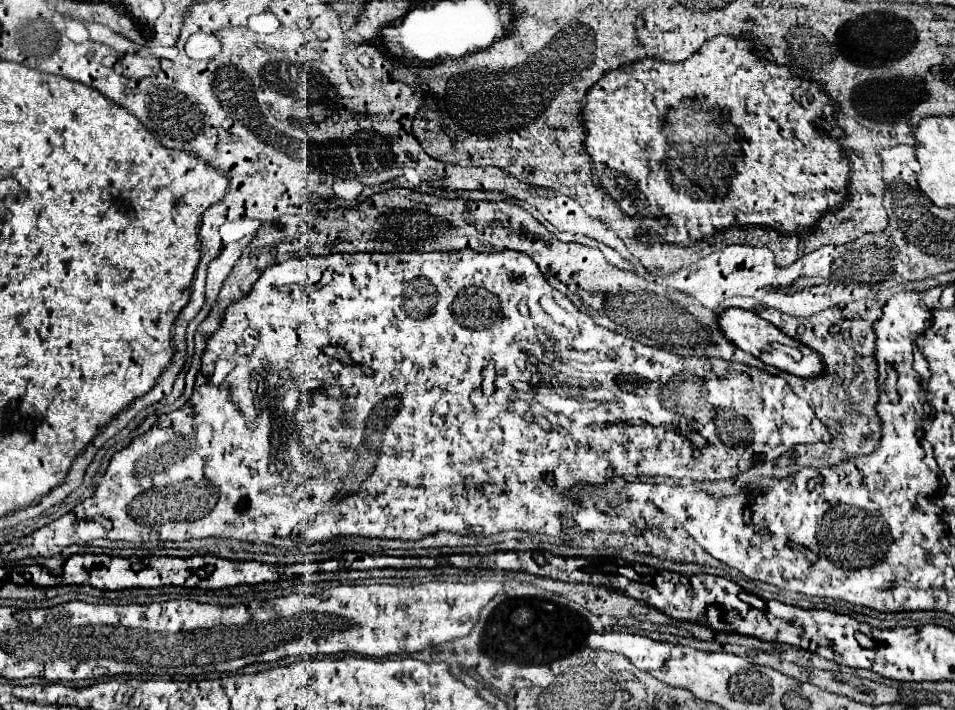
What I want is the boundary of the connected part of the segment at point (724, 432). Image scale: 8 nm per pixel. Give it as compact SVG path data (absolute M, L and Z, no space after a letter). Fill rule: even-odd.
M465 248L465 250L459 250L459 252L429 252L429 254L419 254L419 252L411 252L411 254L405 254L405 252L403 252L403 254L331 254L331 256L305 258L305 260L293 258L293 260L287 260L287 262L269 266L269 268L259 276L259 280L253 284L253 288L251 288L243 298L239 298L237 302L233 302L231 306L227 306L227 312L223 312L219 330L213 332L207 341L205 351L201 358L201 370L199 370L199 374L197 374L197 382L195 382L195 392L193 392L193 396L189 398L189 402L187 402L181 410L175 410L175 412L169 412L169 414L159 416L159 420L151 426L149 432L137 436L127 448L115 452L115 454L111 456L111 460L109 460L109 466L107 466L107 470L105 470L101 482L97 484L95 494L93 494L91 498L83 500L79 506L75 506L75 508L73 508L71 512L67 512L65 516L61 516L61 518L53 520L51 524L47 524L47 526L35 530L33 534L21 538L21 558L27 558L27 556L55 556L55 554L59 554L63 548L67 548L67 546L71 546L71 544L89 542L89 540L95 540L95 538L127 540L127 542L155 542L155 540L181 542L181 540L201 540L201 538L215 536L215 538L233 538L233 540L251 542L251 544L271 544L271 546L279 546L279 548L295 548L295 546L301 546L301 544L329 542L329 540L333 540L333 538L337 538L337 536L421 540L421 538L425 538L425 536L429 536L429 534L435 534L435 532L441 532L441 530L447 530L447 532L453 532L453 534L459 534L459 536L491 536L491 534L499 534L499 532L505 532L505 530L525 530L525 532L537 532L537 534L555 536L555 538L561 538L561 540L567 538L567 536L571 536L571 532L577 532L577 530L583 532L599 530L599 532L607 532L607 534L611 534L611 532L641 534L643 530L637 528L637 526L633 526L631 520L625 518L625 516L609 516L609 514L599 512L599 510L581 508L575 500L573 500L573 496L565 494L564 489L566 486L573 486L573 484L599 484L599 486L601 486L601 484L605 484L605 482L607 482L609 478L613 478L613 476L669 476L669 478L689 478L689 480L701 480L701 482L705 482L705 480L729 480L729 478L735 478L739 472L749 470L749 468L751 468L753 464L757 464L757 462L767 462L767 460L779 458L781 454L789 452L793 446L799 446L799 444L815 444L815 442L829 442L829 440L831 440L831 434L829 434L827 426L825 426L821 420L817 420L817 416L815 416L815 412L809 408L809 404L807 404L805 400L801 400L801 398L789 388L789 384L787 384L785 378L775 376L775 374L769 374L769 372L765 372L765 370L761 370L761 368L751 368L751 366L749 366L749 380L745 380L745 368L747 368L747 364L741 364L741 362L725 362L725 360L721 360L721 358L707 358L707 356L681 358L681 356L677 356L677 354L673 354L673 352L645 346L645 344L641 344L641 342L635 342L635 340L625 338L625 336L621 336L621 334L617 334L617 332L613 332L613 330L609 330L609 328L603 328L603 326L595 324L595 320L589 318L587 314L579 312L579 310L571 304L571 300L567 296L555 290L555 288L551 288L547 280L545 280L545 276L541 274L541 270L537 268L537 264L535 264L527 254L521 254L521 252L515 252L515 250L503 250L503 252L487 254L487 252L473 252L473 250ZM327 344L337 344L337 346L345 348L347 358L349 358L349 362L353 365L341 364L341 362L337 362L337 360L328 357L322 351L323 346L327 346ZM489 360L495 360L495 364L497 364L497 380L495 380L497 392L495 392L491 398L483 398L483 396L481 396L481 370L485 368L485 364L487 364ZM269 362L278 366L278 369L287 370L291 376L289 376L289 374L275 374L275 366L265 366ZM361 368L369 368L369 370L371 370L371 376L365 374ZM344 405L351 405L355 408L341 415L340 412ZM685 406L691 406L691 408L693 408L693 406L703 406L703 418L701 418L701 414L697 414L697 410L687 410ZM342 418L346 419L347 424L343 425L341 423ZM691 430L695 430L695 432L705 440L703 450L699 450L695 444L685 442L685 436L687 436Z

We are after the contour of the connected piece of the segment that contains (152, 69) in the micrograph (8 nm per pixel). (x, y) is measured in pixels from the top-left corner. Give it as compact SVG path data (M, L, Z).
M127 54L119 60L119 64L121 64L121 74L125 78L135 78L135 80L155 76L161 70L157 58L139 56L139 54Z

